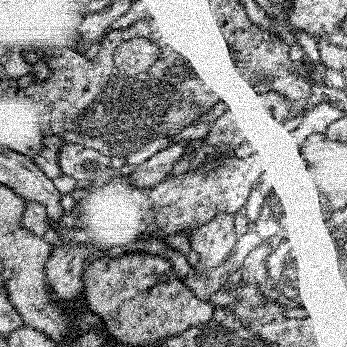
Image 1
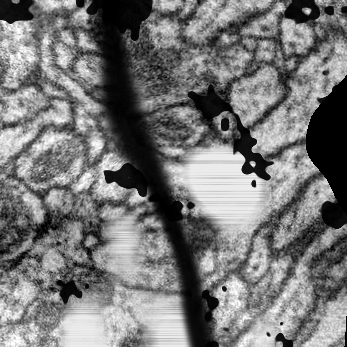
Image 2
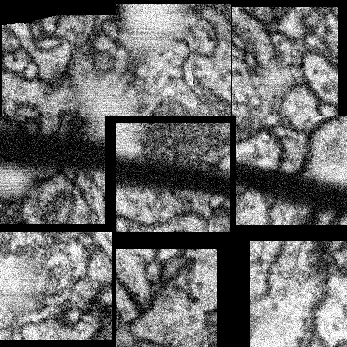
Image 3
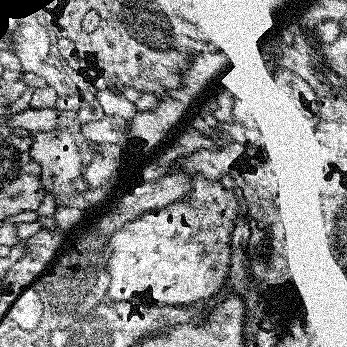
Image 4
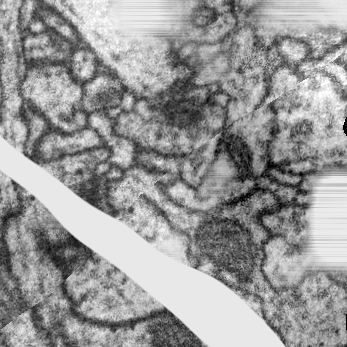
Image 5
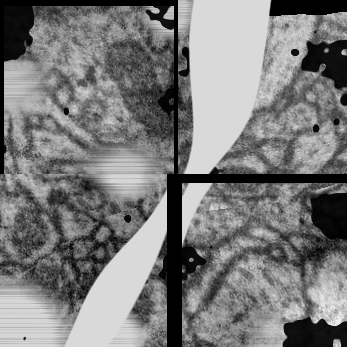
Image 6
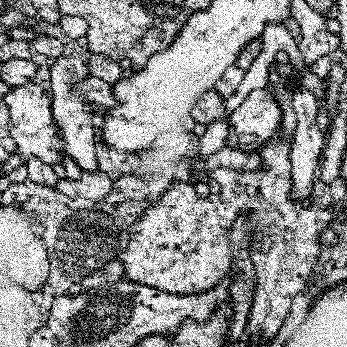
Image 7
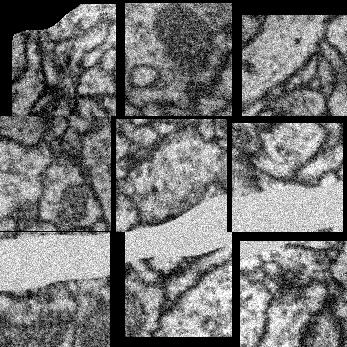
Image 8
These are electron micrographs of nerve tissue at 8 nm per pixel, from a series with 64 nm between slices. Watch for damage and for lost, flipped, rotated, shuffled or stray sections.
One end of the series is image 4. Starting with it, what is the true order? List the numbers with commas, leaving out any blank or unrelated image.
4, 7, 5, 8, 6, 2, 1, 3

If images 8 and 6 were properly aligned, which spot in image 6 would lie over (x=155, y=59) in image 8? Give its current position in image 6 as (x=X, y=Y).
(x=105, y=92)

